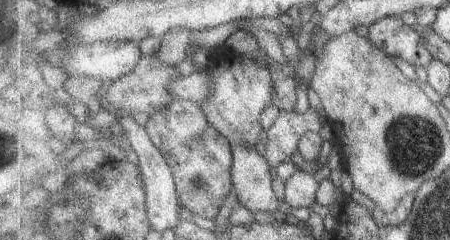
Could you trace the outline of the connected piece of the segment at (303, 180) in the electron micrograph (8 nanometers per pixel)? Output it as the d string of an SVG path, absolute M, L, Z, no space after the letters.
M297 170L285 181L284 207L300 208L317 202L319 183L310 172Z

